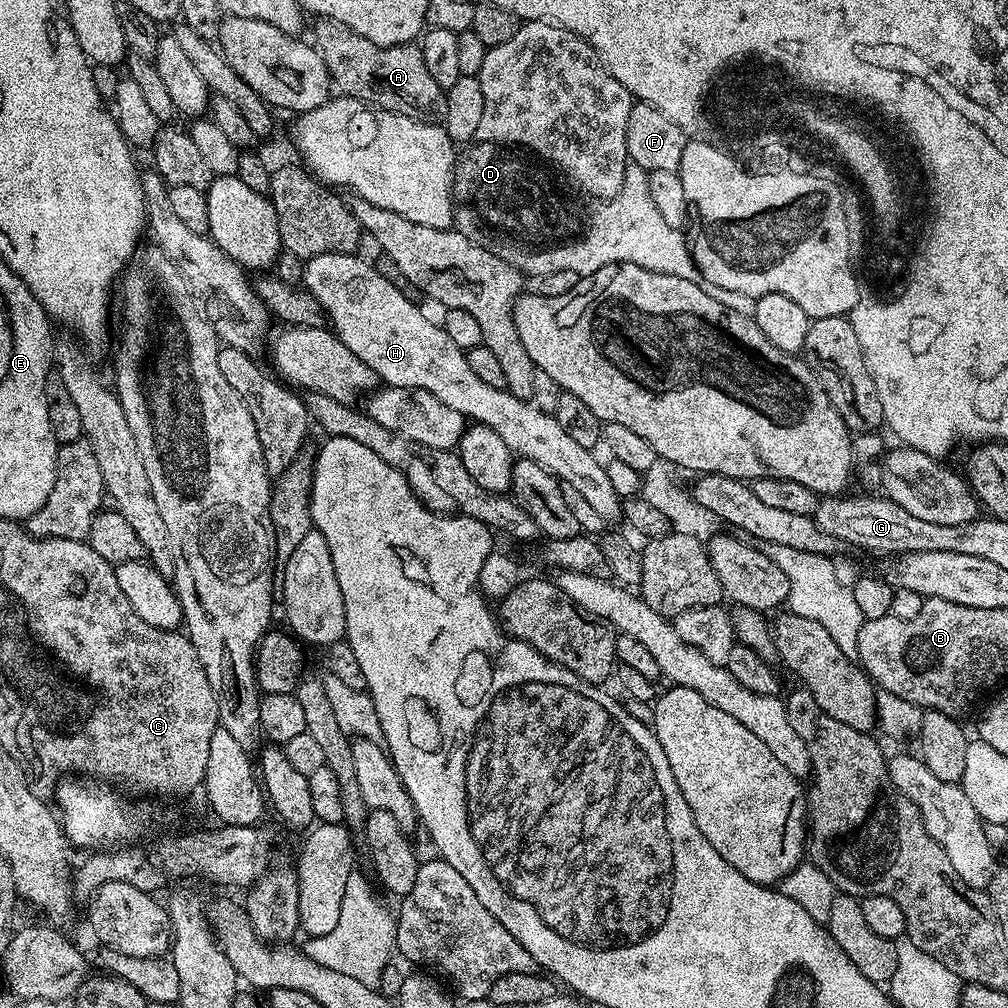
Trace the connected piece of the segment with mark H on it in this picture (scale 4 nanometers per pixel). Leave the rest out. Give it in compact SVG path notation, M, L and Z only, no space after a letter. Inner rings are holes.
M346 252L318 254L311 256L304 265L303 287L321 304L321 310L330 321L331 331L335 332L346 350L366 362L366 366L370 366L370 370L374 370L377 378L387 387L426 390L434 394L438 402L446 402L446 406L458 410L469 421L490 426L490 430L494 430L494 434L498 434L498 438L502 438L502 442L506 442L506 446L517 457L538 462L542 470L557 476L561 484L569 483L574 486L590 502L590 506L598 510L598 514L602 514L605 522L616 519L619 521L622 516L622 499L614 492L613 483L606 474L601 458L599 460L596 457L597 453L568 437L553 413L538 410L538 406L534 406L531 400L518 398L507 388L486 386L486 382L482 382L482 378L478 378L474 370L470 370L465 349L454 346L454 341L446 335L444 327L437 321L435 324L430 317L423 316L414 301L395 288L386 277L380 276L378 269L371 268L358 257L359 255Z

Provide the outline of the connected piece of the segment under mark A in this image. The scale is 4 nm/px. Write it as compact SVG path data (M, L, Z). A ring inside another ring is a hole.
M325 20L315 21L312 32L316 35L314 47L320 57L326 62L329 76L334 78L334 84L343 95L352 96L355 100L363 100L365 104L380 112L397 112L411 120L423 124L440 124L446 114L446 89L434 82L430 70L426 70L426 58L422 58L419 43L399 44L398 46L378 46L370 42L370 38L362 38L362 34L354 34L350 26L342 26L342 22Z

